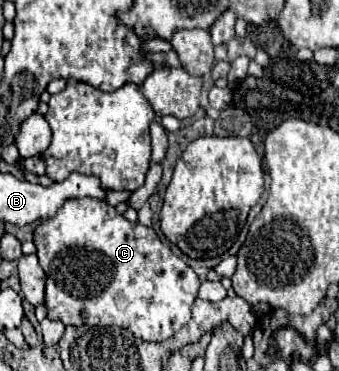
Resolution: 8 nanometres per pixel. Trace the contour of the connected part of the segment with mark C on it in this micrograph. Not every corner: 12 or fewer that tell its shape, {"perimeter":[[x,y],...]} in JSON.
{"perimeter":[[103,200],[35,228],[47,318],[163,342],[197,274]]}

